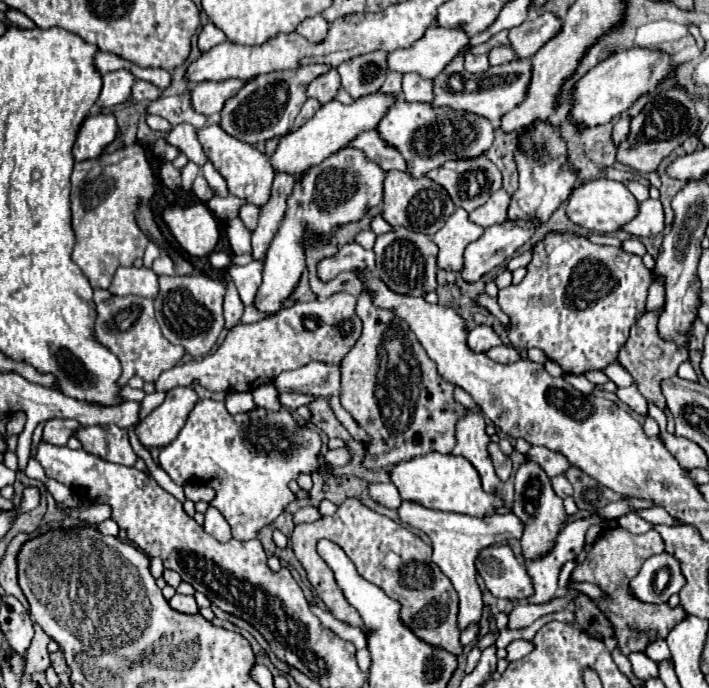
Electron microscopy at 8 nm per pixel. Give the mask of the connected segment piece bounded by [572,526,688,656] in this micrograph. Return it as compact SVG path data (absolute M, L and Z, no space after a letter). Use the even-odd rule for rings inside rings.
M608 528L602 532L602 536L594 542L592 550L588 552L586 560L572 572L572 578L578 582L590 582L600 586L602 598L596 600L602 614L610 620L614 628L614 640L624 656L630 656L632 652L646 652L646 648L660 638L666 638L668 632L684 620L686 610L682 606L668 606L664 604L646 604L640 602L630 592L630 580L640 572L646 558L660 554L664 550L664 540L656 530L650 530L646 534L630 534L624 528Z

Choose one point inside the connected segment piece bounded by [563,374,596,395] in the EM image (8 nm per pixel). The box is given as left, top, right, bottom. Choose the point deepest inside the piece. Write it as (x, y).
(580, 382)

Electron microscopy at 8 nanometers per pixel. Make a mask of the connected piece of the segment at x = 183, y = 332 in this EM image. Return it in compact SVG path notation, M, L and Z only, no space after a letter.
M202 274L160 276L160 292L154 300L154 308L164 338L172 344L182 346L194 358L206 356L214 348L224 328L224 316L222 316L224 296L226 296L226 286Z

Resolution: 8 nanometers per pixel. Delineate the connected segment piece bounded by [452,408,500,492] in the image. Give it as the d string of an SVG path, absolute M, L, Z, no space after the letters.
M466 408L466 414L458 420L456 424L456 446L452 454L460 454L468 458L474 468L478 470L484 490L494 492L496 486L500 484L492 460L488 456L488 444L490 436L486 434L486 418L480 410L470 410Z

